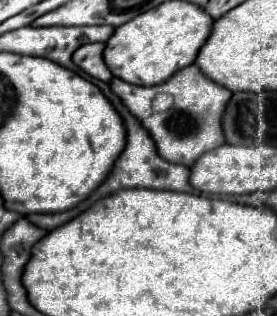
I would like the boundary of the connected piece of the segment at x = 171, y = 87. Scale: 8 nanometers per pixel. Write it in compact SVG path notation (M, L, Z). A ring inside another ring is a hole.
M195 65L179 69L179 73L173 73L165 83L153 85L153 87L139 87L139 85L125 83L121 79L113 79L111 91L123 101L123 105L129 109L129 113L139 119L141 127L147 133L151 133L157 153L163 159L167 159L167 161L169 159L191 159L191 161L171 161L171 163L189 167L195 163L197 157L201 157L203 153L225 143L223 129L221 129L221 115L233 93L221 85L215 85L211 79L207 79L203 73L199 73L199 67L195 67ZM157 93L171 93L173 107L163 113L153 111L151 103Z

